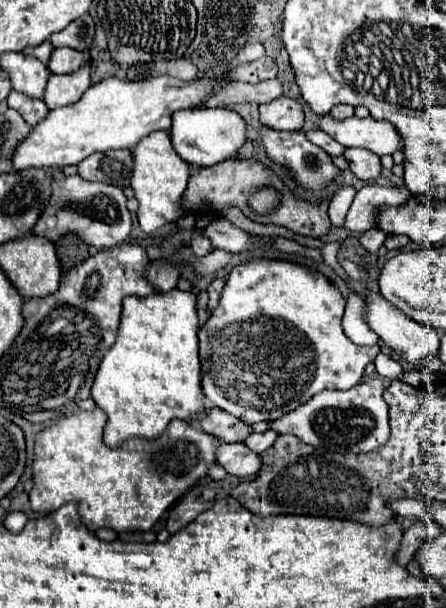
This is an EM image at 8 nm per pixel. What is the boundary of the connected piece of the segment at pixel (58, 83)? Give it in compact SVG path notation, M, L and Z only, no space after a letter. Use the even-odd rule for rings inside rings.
M84 66L84 70L78 70L76 74L50 74L42 100L48 106L48 110L72 106L82 98L82 94L88 88L90 88L90 66Z

